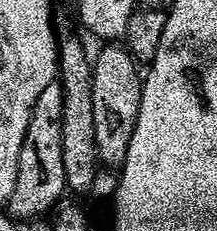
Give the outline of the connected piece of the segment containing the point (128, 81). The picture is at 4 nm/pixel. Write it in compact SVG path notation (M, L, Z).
M106 42L92 60L92 122L96 126L96 150L99 161L115 170L121 169L128 154L128 142L132 142L132 130L136 130L136 118L140 114L143 77L138 76L139 65L129 48L118 42Z

